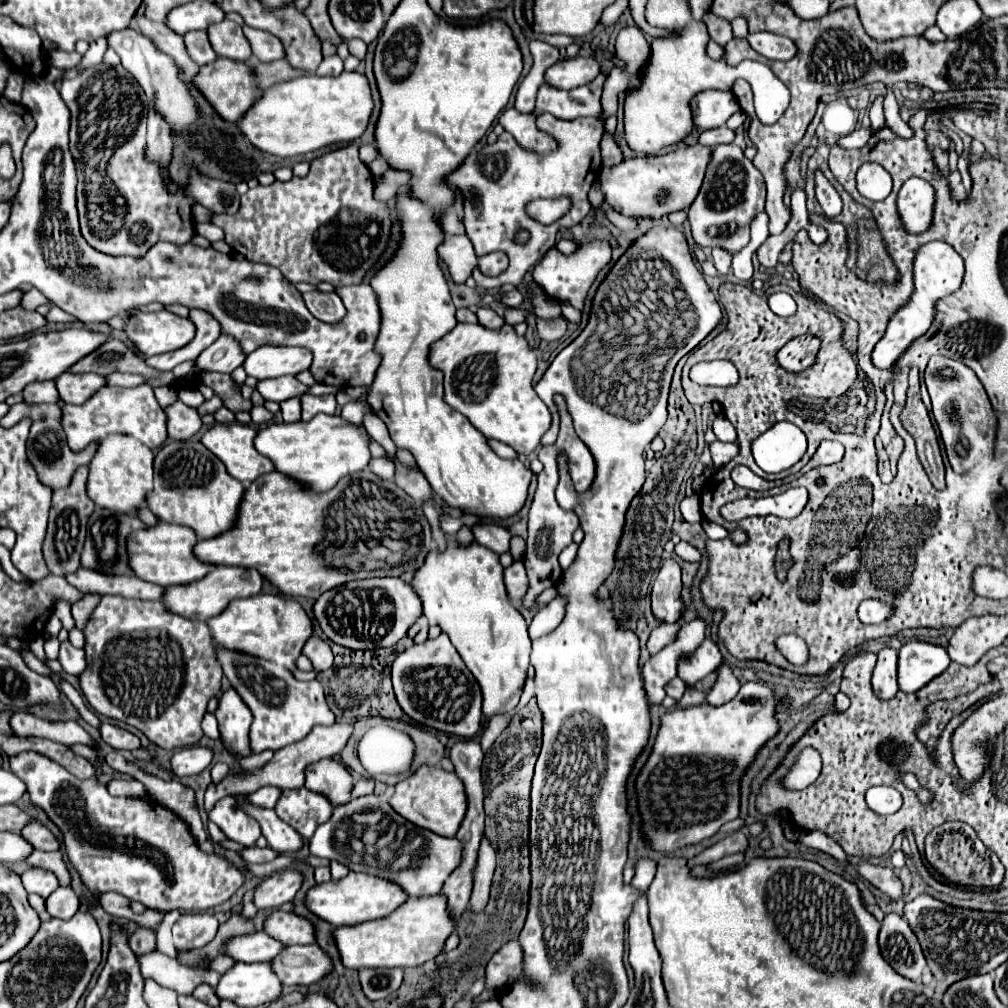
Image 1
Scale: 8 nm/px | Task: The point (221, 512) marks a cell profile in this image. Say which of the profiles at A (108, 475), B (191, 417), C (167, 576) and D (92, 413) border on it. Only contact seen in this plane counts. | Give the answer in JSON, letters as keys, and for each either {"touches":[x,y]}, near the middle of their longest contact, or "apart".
{"A":{"touches":[153,477]},"B":{"touches":[184,439]},"C":{"touches":[182,525]},"D":{"touches":[161,445]}}

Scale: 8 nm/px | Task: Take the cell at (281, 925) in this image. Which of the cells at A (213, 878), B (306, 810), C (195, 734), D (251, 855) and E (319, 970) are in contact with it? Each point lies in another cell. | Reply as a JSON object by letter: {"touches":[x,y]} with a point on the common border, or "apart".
{"A":"apart","B":"apart","C":"apart","D":"apart","E":{"touches":[300,944]}}

